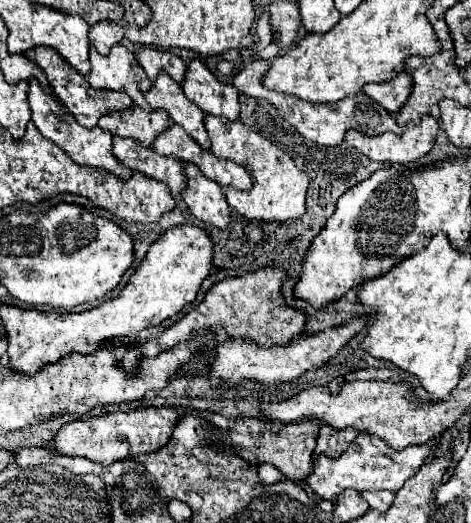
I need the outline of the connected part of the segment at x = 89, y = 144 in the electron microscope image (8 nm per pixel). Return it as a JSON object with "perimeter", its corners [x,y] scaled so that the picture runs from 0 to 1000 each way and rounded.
{"perimeter":[[[76,151],[64,155],[64,178],[59,178],[59,197],[68,205],[68,235],[76,239],[76,247],[106,266],[110,273],[119,273],[132,289],[140,289],[140,296],[149,296],[149,304],[174,319],[204,319],[204,323],[221,323],[238,335],[246,335],[251,342],[276,342],[280,327],[268,323],[268,315],[251,312],[246,300],[238,296],[238,258],[217,250],[212,243],[204,247],[183,247],[174,239],[166,239],[166,231],[157,228],[157,220],[136,208],[136,201],[127,201],[93,166],[85,166],[85,159]]]}

